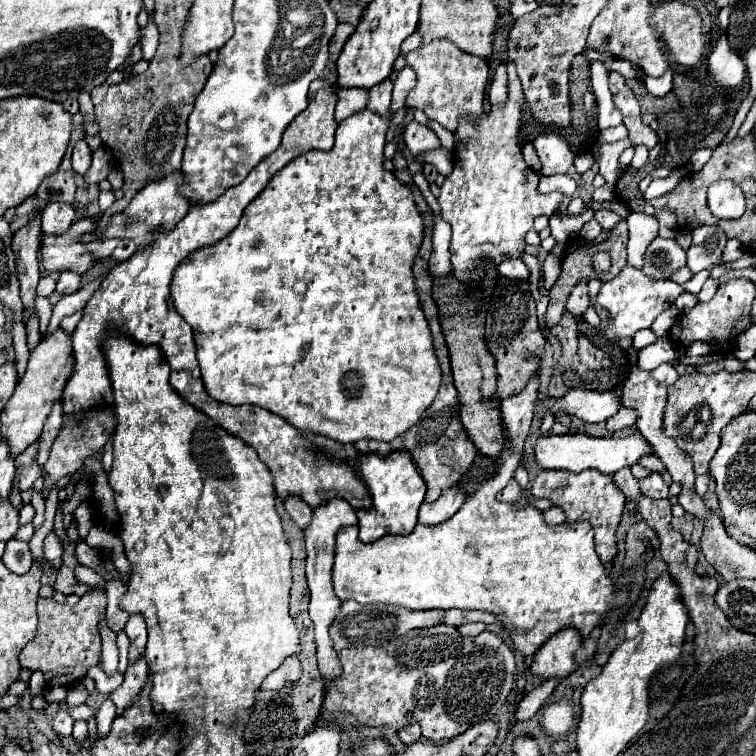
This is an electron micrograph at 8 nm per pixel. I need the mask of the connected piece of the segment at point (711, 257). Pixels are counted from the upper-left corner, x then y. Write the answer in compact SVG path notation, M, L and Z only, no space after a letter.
M701 225L693 229L693 243L687 251L687 267L691 269L691 273L699 273L715 265L725 265L721 259L725 243L727 237L719 227Z

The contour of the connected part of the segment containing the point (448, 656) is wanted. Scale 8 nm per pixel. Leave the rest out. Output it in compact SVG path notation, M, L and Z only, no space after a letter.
M439 625L431 629L415 629L407 635L387 643L383 647L351 647L339 653L343 675L331 685L323 699L323 709L327 711L349 711L359 723L399 731L407 723L419 723L423 737L441 743L455 739L459 731L467 731L471 723L481 723L483 719L493 719L501 713L509 693L515 683L515 657L513 651L503 643L497 633L483 631L475 637L463 637L451 625Z

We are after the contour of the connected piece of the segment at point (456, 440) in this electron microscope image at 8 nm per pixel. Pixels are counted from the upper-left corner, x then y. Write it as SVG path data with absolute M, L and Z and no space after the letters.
M411 185L413 193L415 193L415 201L417 201L417 207L421 209L423 213L423 219L425 219L425 239L423 239L423 245L421 245L421 251L415 259L415 265L413 265L413 273L415 273L415 285L417 285L417 293L419 293L419 299L421 299L421 307L427 315L427 321L429 321L429 327L433 331L433 347L435 347L435 353L439 357L439 363L441 363L441 369L443 369L443 383L441 383L441 389L439 389L439 395L435 397L433 405L423 413L423 417L409 429L405 431L399 439L393 439L391 443L385 443L385 441L371 441L371 439L361 439L355 443L355 447L361 451L361 453L377 453L379 457L387 457L389 453L393 451L407 451L415 463L415 467L419 469L425 485L427 485L427 495L425 495L425 501L431 503L431 501L437 501L441 497L441 493L445 489L451 489L459 483L459 479L463 477L463 473L473 465L473 459L477 457L477 451L475 451L475 445L471 443L471 439L467 437L465 433L465 427L459 419L459 411L461 411L461 403L459 403L459 397L457 397L457 389L453 385L453 375L451 375L451 365L449 365L449 351L447 351L447 345L445 345L445 337L441 333L441 325L439 325L439 317L437 317L437 305L431 297L431 289L433 289L433 281L429 279L429 257L431 257L431 223L433 223L433 213L429 209L429 205L425 203L425 199L421 197L419 189L415 185Z

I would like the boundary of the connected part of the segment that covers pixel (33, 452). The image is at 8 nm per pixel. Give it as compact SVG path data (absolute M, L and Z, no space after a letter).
M39 441L31 443L17 459L17 479L19 479L19 491L27 491L33 487L33 483L41 477L41 467L37 465L37 451L39 451Z

